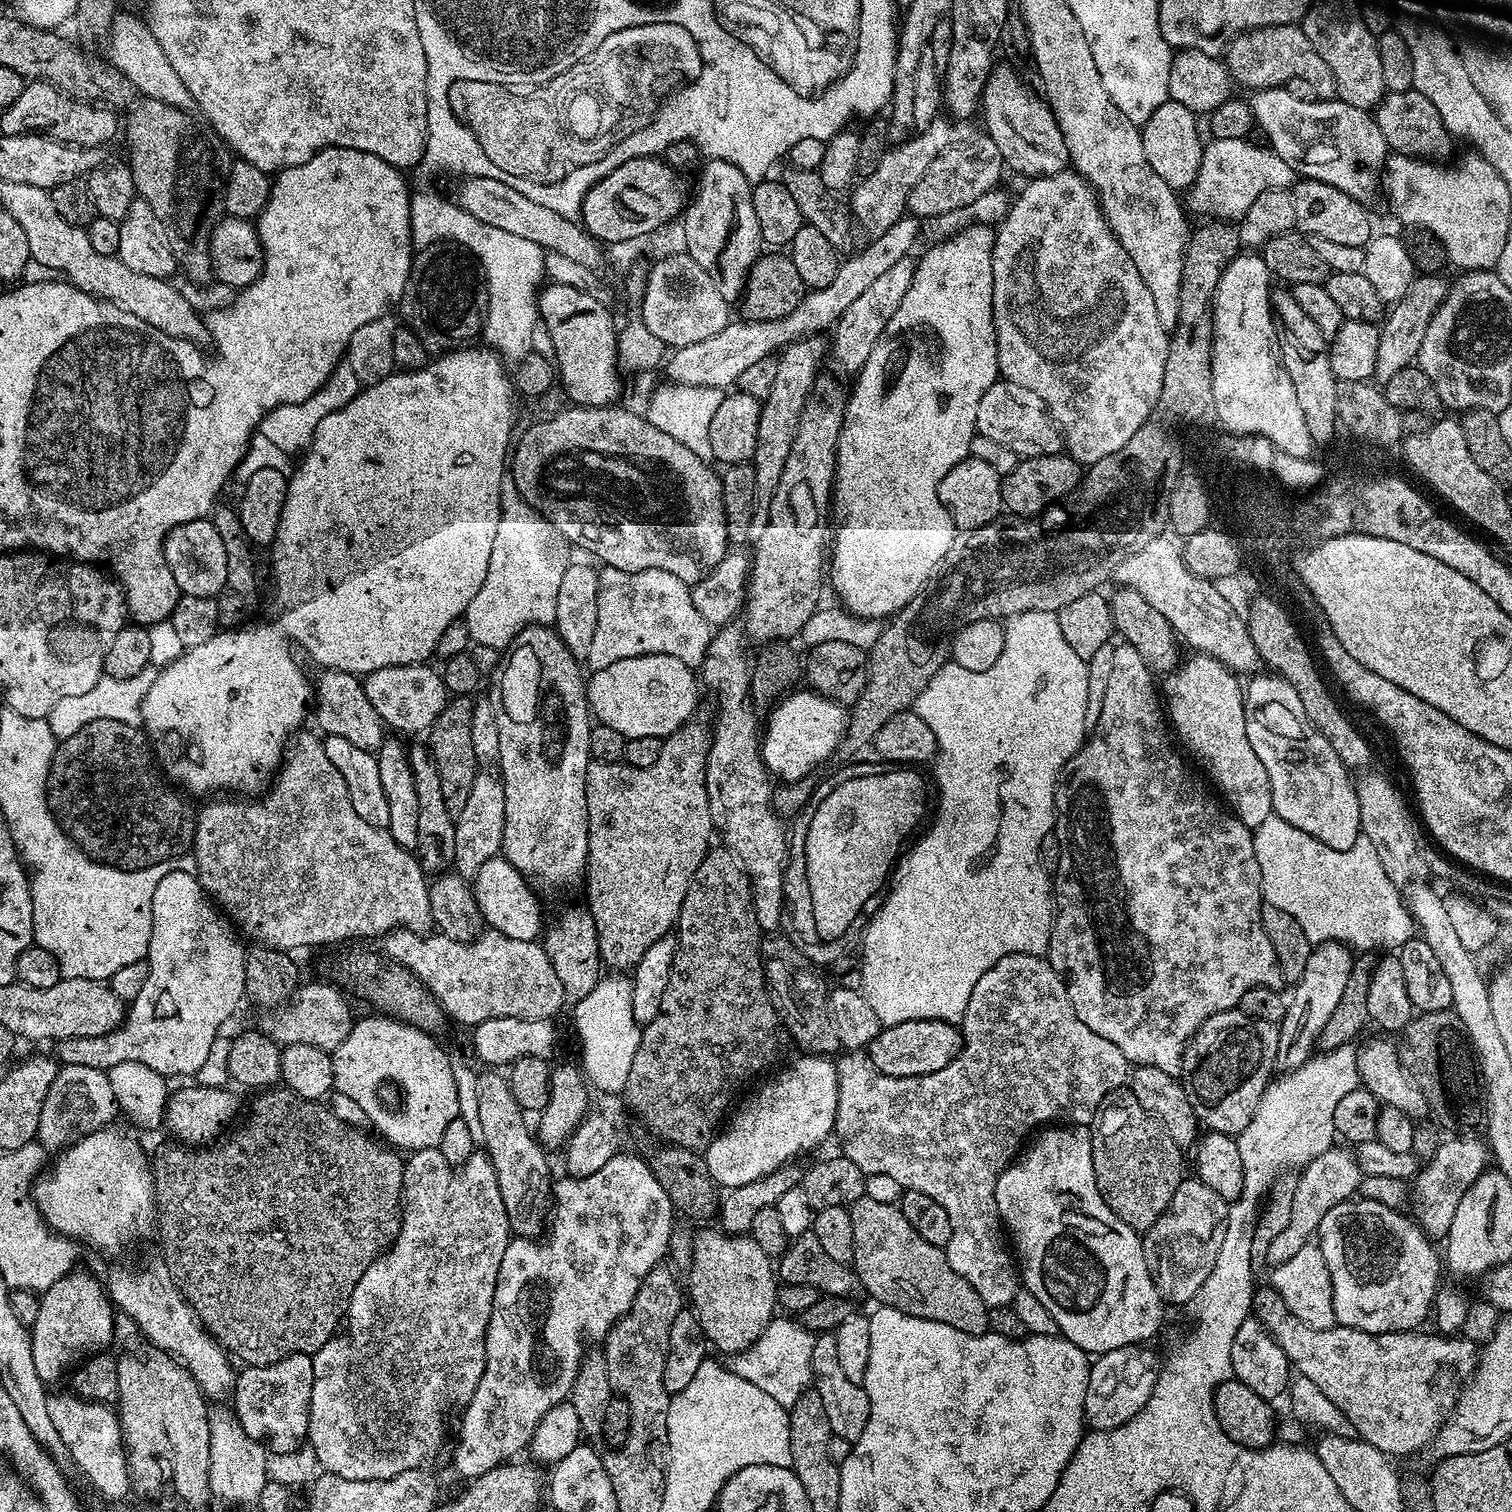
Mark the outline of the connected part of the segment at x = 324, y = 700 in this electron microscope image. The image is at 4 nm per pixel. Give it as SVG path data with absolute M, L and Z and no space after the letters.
M324 670L319 674L320 681L317 684L315 681L314 684L314 708L316 704L316 720L321 728L319 731L324 736L346 738L346 742L354 742L354 746L362 746L362 750L375 753L386 738L386 728L374 706L366 698L361 677L335 670Z

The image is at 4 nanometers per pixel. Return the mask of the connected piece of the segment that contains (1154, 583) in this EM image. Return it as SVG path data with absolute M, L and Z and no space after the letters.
M1161 534L1146 546L1132 550L1125 560L1123 557L1119 561L1114 572L1115 583L1138 590L1138 594L1166 618L1173 633L1194 648L1192 650L1220 660L1236 674L1255 673L1258 657L1247 623L1218 594L1213 581L1204 580L1188 569L1181 545L1175 542L1171 535Z

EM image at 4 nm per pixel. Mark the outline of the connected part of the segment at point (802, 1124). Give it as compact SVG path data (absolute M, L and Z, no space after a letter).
M804 1054L801 1057L796 1064L796 1072L780 1072L773 1080L766 1081L753 1094L752 1101L733 1118L732 1125L728 1129L725 1127L712 1139L710 1146L703 1149L709 1174L716 1186L729 1190L762 1179L795 1161L799 1152L808 1152L818 1147L827 1136L833 1135L838 1110L838 1074L835 1063L824 1054Z

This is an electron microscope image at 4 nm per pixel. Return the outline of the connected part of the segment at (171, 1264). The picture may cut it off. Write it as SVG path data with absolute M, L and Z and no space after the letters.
M287 1086L266 1088L253 1096L256 1097L248 1108L248 1121L241 1128L234 1129L225 1140L218 1141L213 1148L197 1147L200 1148L197 1152L183 1152L175 1148L180 1147L175 1143L164 1144L155 1155L151 1155L150 1167L156 1181L156 1202L162 1217L163 1257L172 1275L172 1282L185 1296L200 1324L215 1333L236 1360L245 1360L243 1363L248 1366L266 1366L299 1352L315 1354L330 1337L337 1335L354 1286L358 1286L362 1274L366 1274L368 1267L380 1255L387 1253L396 1241L404 1199L406 1160L383 1139L375 1140L370 1133L347 1124L338 1113L327 1108L327 1103L299 1096Z

